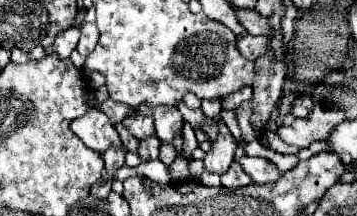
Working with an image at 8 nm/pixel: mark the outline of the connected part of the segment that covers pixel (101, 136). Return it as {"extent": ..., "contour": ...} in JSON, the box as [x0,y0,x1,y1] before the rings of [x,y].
{"extent":[71,109,123,153],"contour":[[[91,109],[87,117],[79,117],[77,121],[73,121],[71,129],[89,149],[97,153],[105,153],[109,147],[123,149],[117,129],[109,121],[109,117],[99,109]]]}

